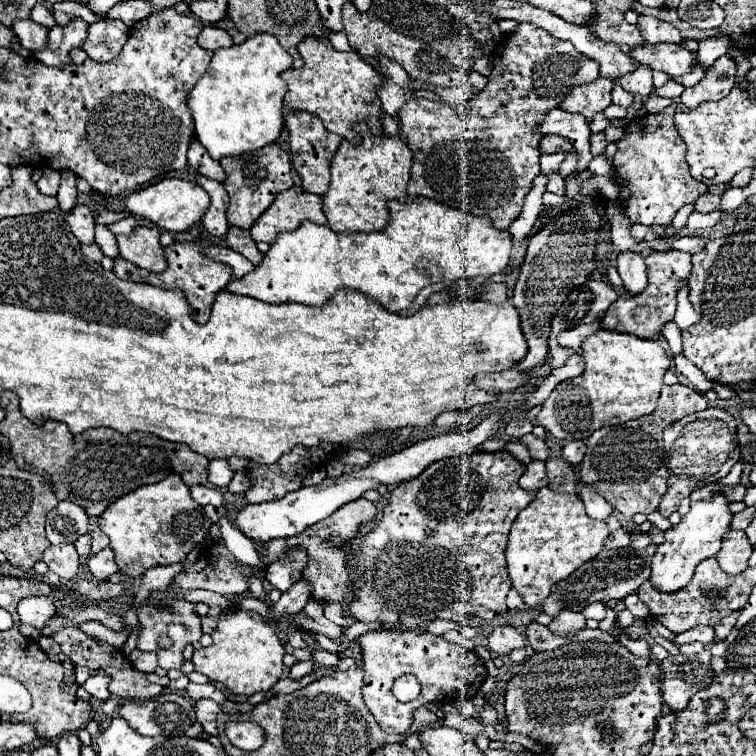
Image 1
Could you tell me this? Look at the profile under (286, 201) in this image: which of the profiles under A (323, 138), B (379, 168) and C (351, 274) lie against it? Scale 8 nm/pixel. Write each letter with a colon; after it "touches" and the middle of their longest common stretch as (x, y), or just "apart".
A: touches (311, 192)
B: touches (323, 210)
C: touches (297, 227)

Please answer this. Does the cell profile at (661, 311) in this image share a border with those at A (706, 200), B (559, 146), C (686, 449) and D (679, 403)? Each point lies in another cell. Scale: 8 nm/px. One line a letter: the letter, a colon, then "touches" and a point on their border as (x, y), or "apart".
A: apart
B: apart
C: apart
D: apart

